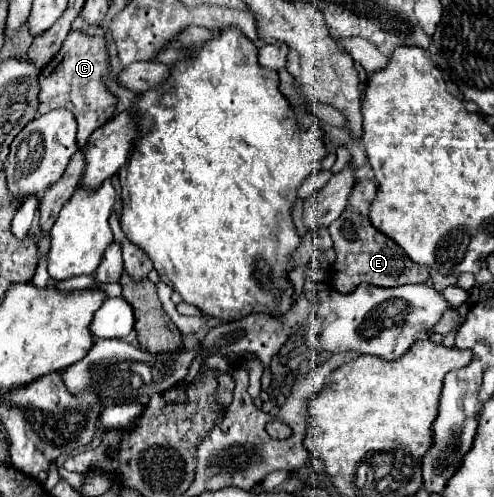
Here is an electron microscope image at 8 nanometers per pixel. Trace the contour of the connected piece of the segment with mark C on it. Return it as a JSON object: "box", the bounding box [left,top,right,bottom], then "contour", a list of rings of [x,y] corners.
{"box":[39,30,117,148],"contour":[[[71,30],[57,52],[57,56],[43,68],[39,78],[41,92],[39,92],[39,114],[49,110],[67,108],[75,114],[79,130],[77,130],[77,144],[81,148],[87,146],[89,136],[107,122],[117,106],[117,98],[109,92],[105,78],[109,74],[111,62],[107,54],[107,40],[103,36],[91,36],[81,30]]]}

